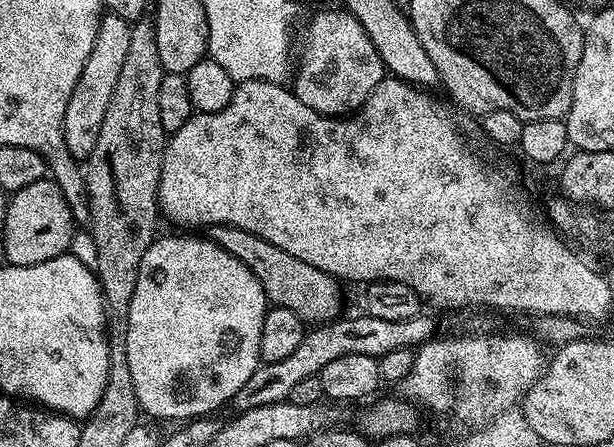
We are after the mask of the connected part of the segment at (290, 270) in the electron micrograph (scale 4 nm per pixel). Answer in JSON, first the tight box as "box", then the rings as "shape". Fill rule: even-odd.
{"box":[206,223,342,325],"shape":[[[219,223],[207,228],[206,235],[213,243],[226,249],[226,253],[238,257],[238,261],[242,261],[242,265],[246,265],[246,269],[254,273],[254,277],[262,285],[265,300],[271,306],[290,309],[290,313],[298,313],[298,317],[308,325],[326,323],[341,314],[342,283],[330,273],[322,273],[322,269],[314,269],[314,265],[298,261],[298,257],[286,253],[286,249],[278,249],[278,245],[270,245],[270,241],[254,233],[246,233],[246,229]]]}

